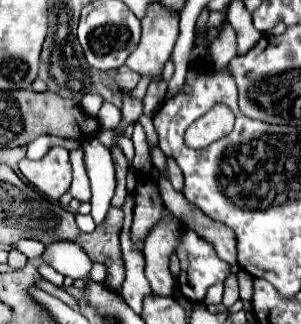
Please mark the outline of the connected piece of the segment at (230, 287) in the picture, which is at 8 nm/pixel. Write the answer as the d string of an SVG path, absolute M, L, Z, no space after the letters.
M235 264L235 266L229 266L229 274L227 274L227 280L225 280L225 289L223 294L223 306L225 308L231 308L233 302L239 298L239 286L237 286L237 272L241 268Z

